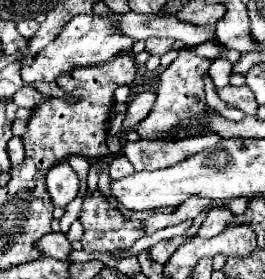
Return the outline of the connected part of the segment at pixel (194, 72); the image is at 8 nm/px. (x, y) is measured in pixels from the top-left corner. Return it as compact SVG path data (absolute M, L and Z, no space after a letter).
M180 50L178 58L160 74L158 78L158 98L152 106L152 112L136 126L136 134L144 140L164 140L170 142L176 138L184 122L202 122L208 114L204 102L204 74L208 72L212 60L196 56L194 52Z

